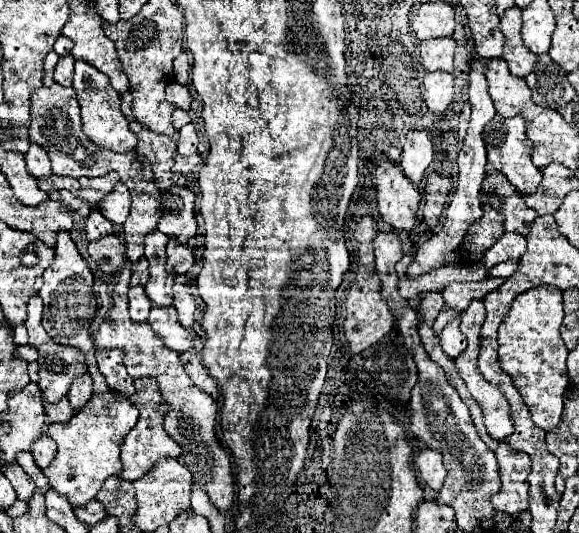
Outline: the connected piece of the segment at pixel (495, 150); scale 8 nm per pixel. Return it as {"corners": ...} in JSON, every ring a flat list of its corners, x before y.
{"corners":[[495,114,493,120,483,128,483,142,485,142,485,148,487,148,489,162,495,166,497,172,505,174,507,180,519,192,531,194,533,190,537,190,537,186,541,182,541,170,537,166,533,166,533,162,531,162,533,144,525,136,525,120,521,116,503,118,503,116]]}

